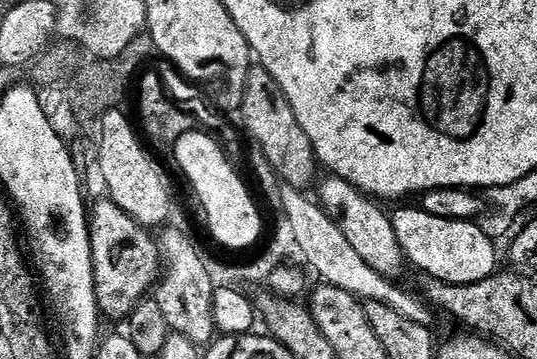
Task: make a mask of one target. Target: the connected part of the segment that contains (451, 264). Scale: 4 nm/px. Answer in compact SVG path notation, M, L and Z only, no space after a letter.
M417 206L394 211L391 219L404 259L408 263L410 260L418 273L434 276L448 284L478 284L498 271L498 245L483 232L480 223L435 218Z

